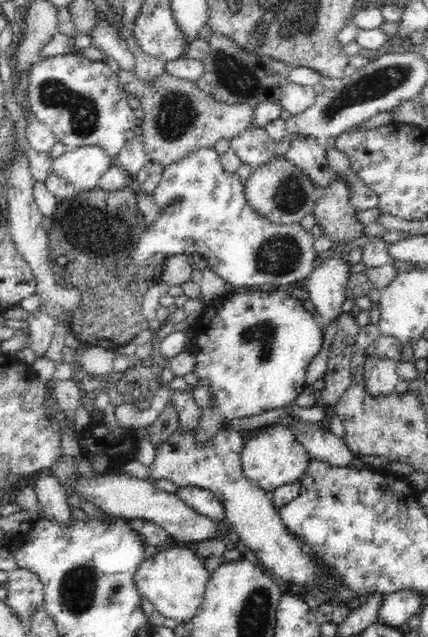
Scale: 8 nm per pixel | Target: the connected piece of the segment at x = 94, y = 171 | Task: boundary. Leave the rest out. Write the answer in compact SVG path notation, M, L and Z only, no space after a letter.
M97 145L68 149L51 161L52 172L78 191L97 188L100 177L113 164L113 157Z

